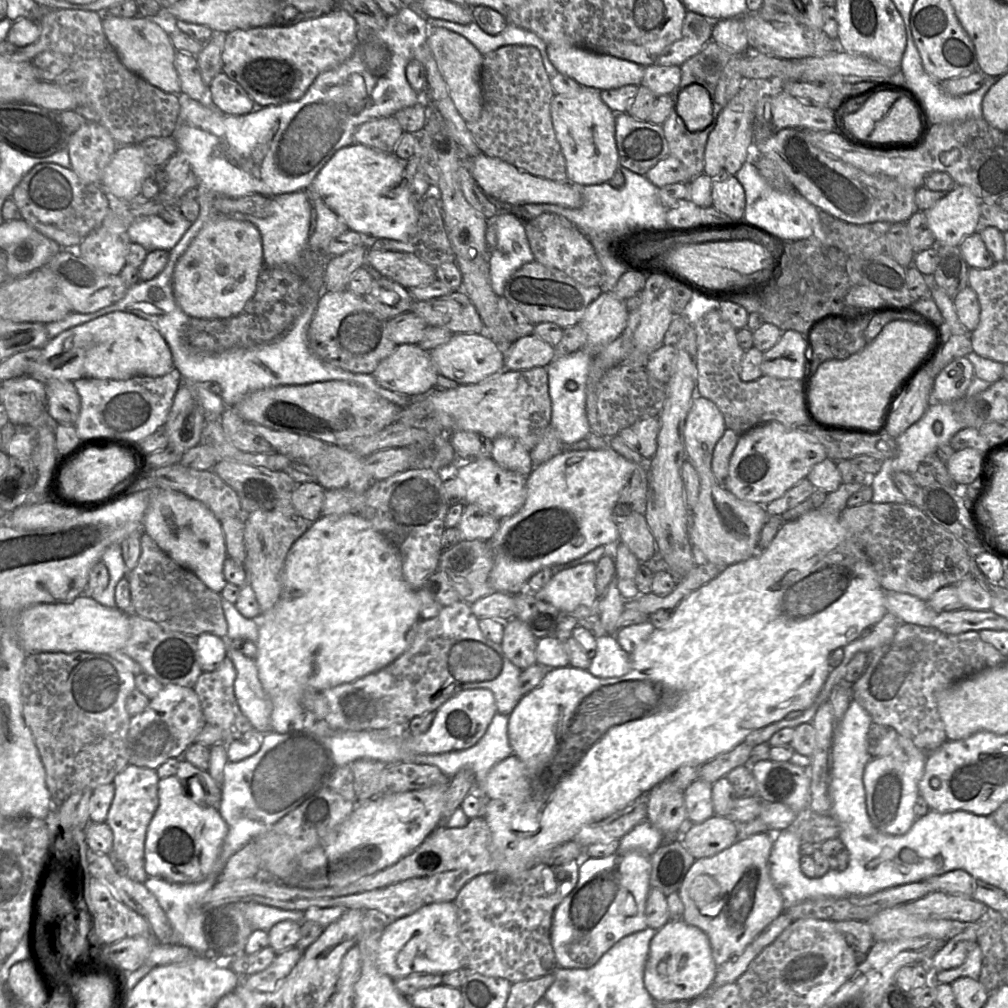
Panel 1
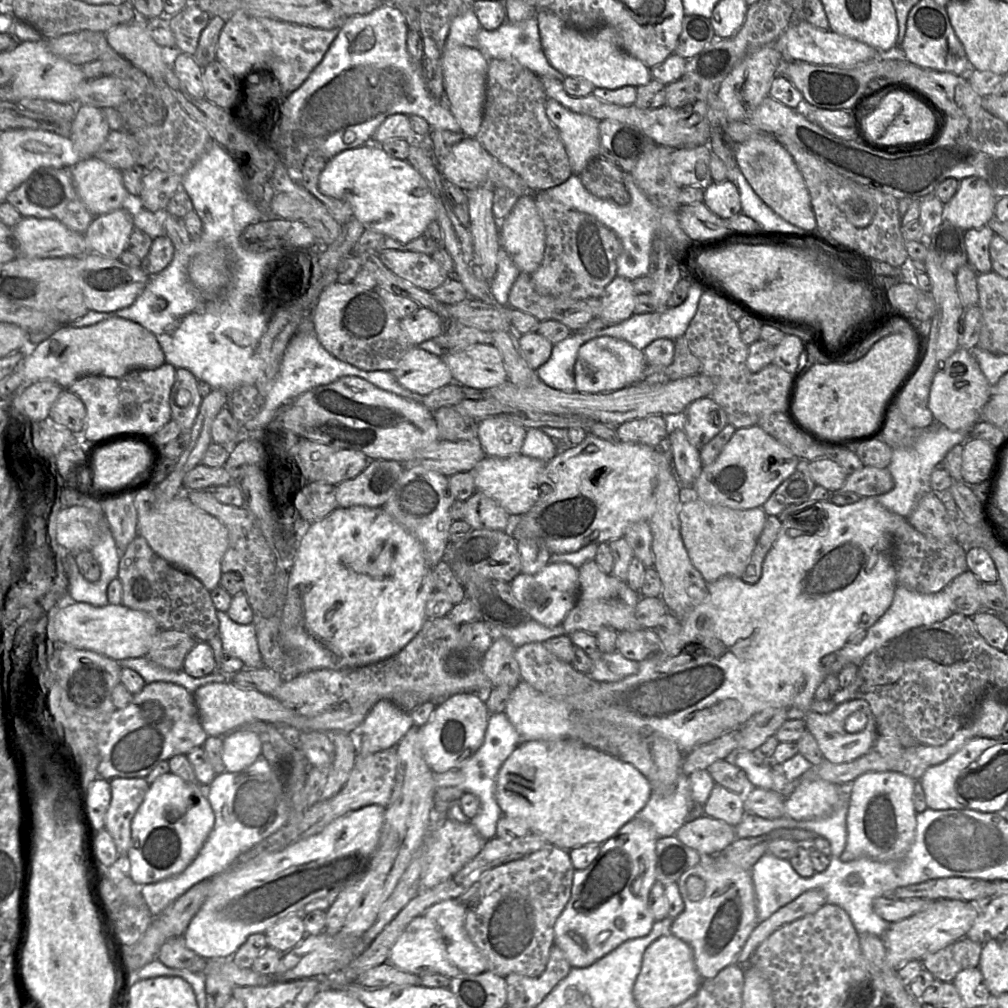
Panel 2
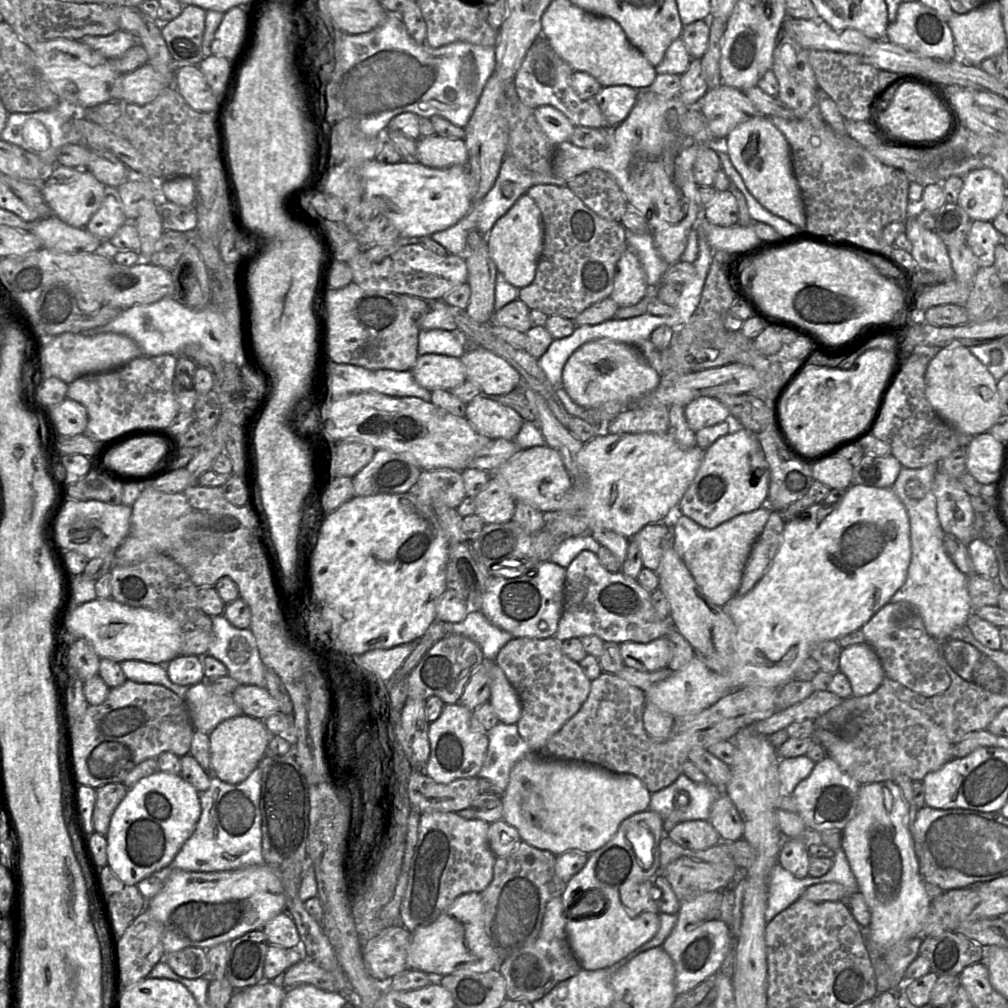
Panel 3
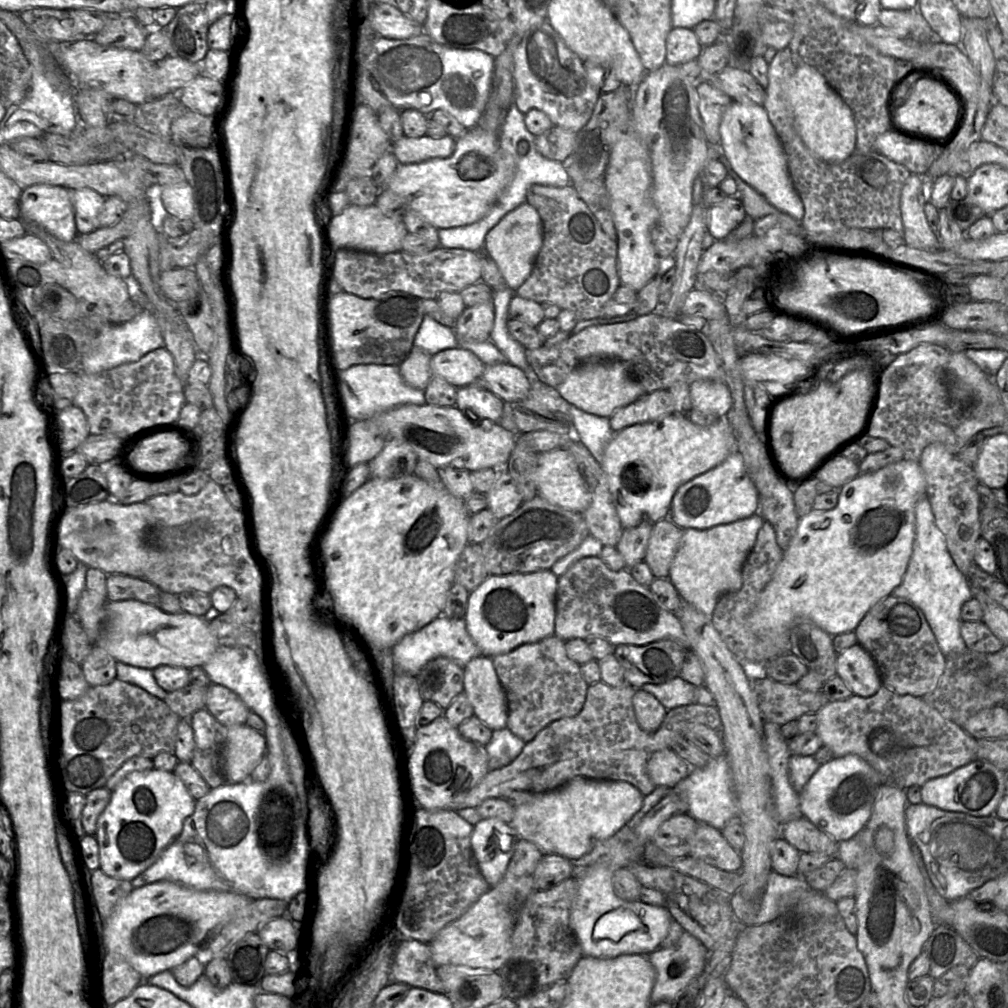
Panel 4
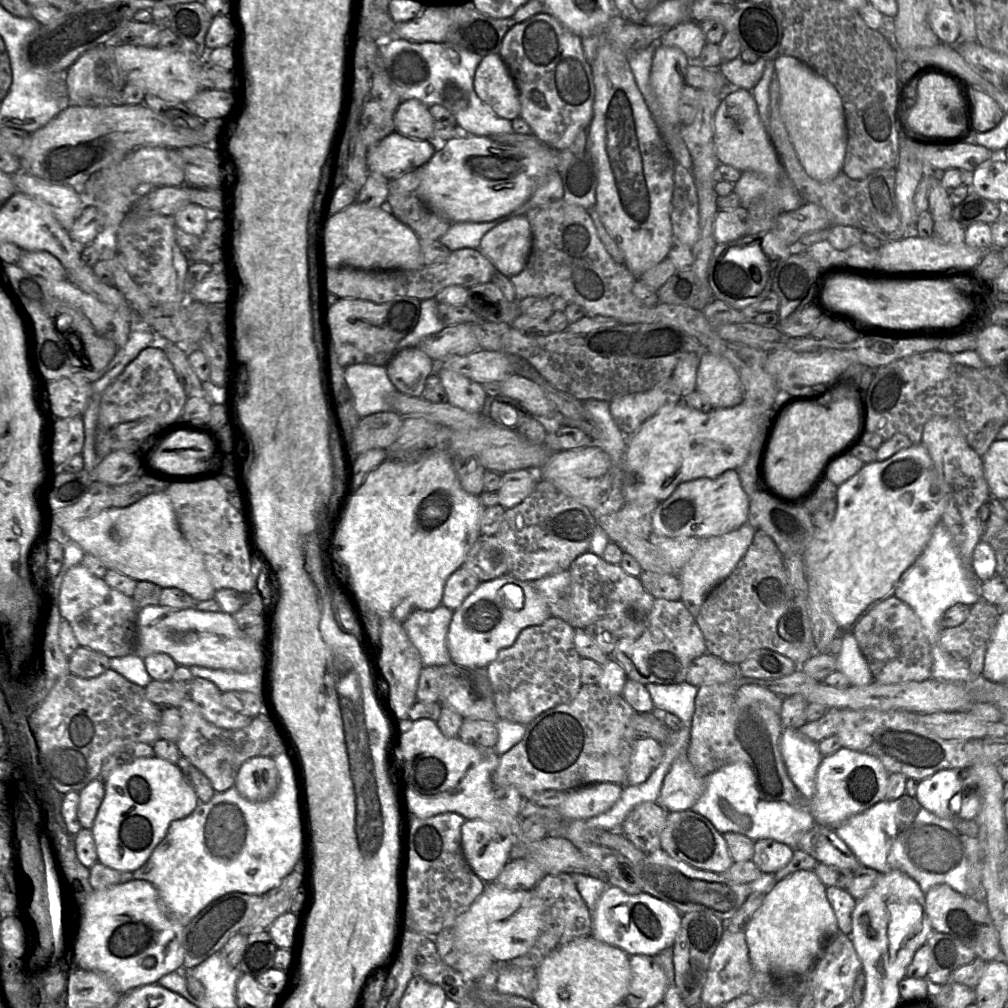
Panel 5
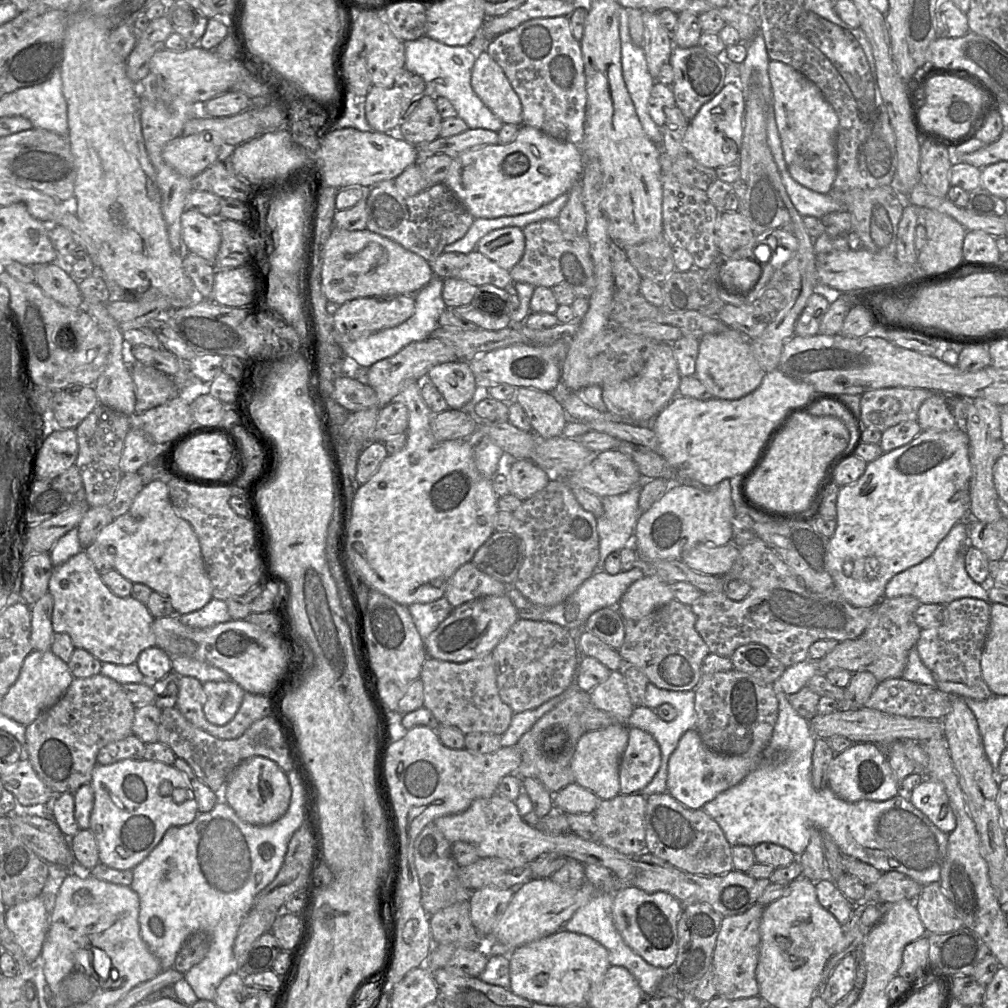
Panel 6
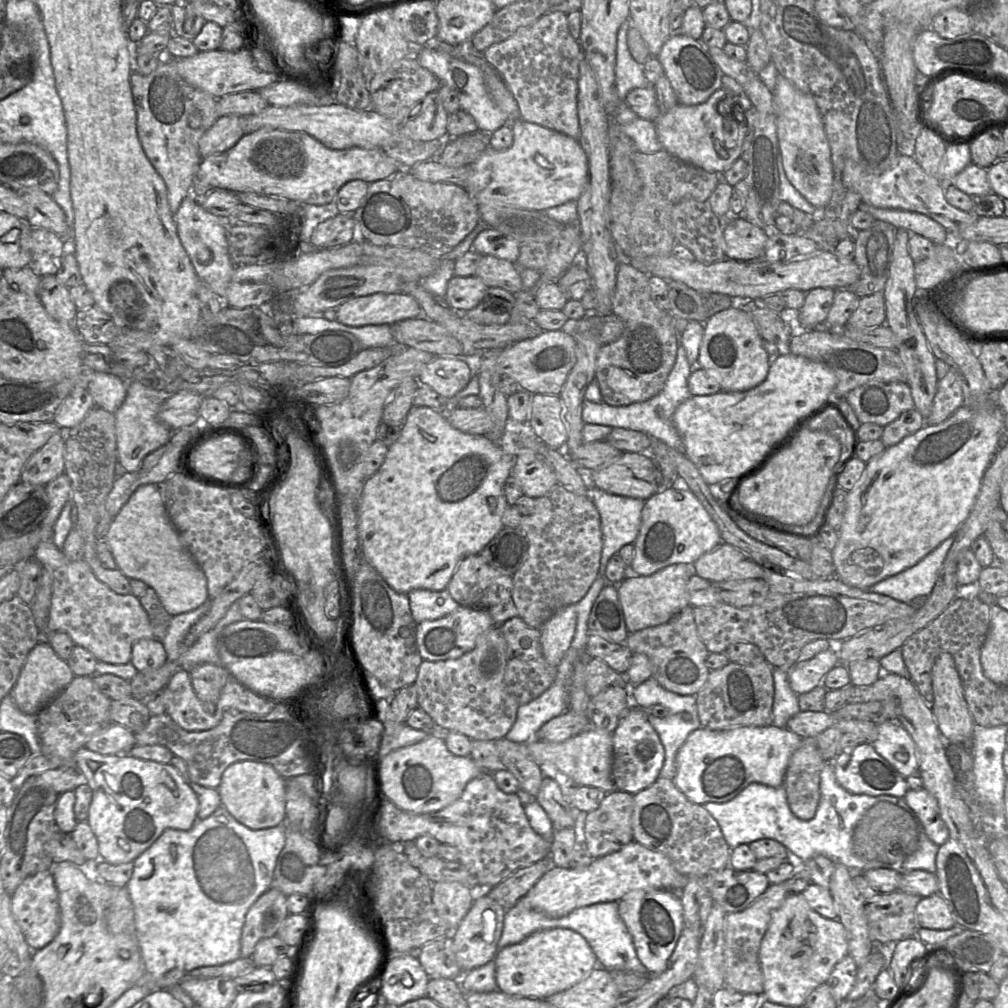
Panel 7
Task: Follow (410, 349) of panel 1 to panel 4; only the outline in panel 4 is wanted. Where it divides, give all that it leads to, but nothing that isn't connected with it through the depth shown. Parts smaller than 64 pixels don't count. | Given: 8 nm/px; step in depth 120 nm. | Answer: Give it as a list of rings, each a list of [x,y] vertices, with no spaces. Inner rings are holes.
[[[461,347],[445,349],[431,356],[432,376],[440,376],[454,387],[468,386],[480,378],[485,364]]]

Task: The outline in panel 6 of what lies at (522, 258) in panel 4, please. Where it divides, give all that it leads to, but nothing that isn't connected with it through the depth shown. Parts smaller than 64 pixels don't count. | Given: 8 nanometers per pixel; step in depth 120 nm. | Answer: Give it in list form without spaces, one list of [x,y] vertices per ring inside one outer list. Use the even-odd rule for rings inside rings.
[[[502,227],[483,236],[477,243],[476,251],[510,271],[521,259],[525,249],[522,228]]]

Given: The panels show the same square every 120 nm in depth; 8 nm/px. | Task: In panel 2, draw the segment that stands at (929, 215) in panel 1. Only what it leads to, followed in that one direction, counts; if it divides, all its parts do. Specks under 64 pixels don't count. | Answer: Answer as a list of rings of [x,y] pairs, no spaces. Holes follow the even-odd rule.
[[[971,176],[959,181],[952,199],[944,204],[944,219],[964,232],[986,226],[995,214],[996,196],[981,178]]]

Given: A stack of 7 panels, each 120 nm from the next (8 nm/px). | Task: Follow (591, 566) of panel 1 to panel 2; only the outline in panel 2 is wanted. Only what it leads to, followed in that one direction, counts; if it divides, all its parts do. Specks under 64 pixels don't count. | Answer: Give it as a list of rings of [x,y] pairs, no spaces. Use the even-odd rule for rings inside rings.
[[[549,563],[536,574],[519,574],[511,582],[516,599],[532,619],[544,626],[555,627],[564,622],[579,596],[579,569],[569,563]]]

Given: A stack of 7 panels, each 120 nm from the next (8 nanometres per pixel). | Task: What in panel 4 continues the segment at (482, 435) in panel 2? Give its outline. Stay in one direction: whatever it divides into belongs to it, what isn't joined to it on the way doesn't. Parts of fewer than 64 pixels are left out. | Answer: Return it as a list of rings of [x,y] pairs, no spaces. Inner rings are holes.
[[[463,386],[457,388],[455,407],[462,411],[467,419],[488,426],[501,419],[504,401],[489,390]]]

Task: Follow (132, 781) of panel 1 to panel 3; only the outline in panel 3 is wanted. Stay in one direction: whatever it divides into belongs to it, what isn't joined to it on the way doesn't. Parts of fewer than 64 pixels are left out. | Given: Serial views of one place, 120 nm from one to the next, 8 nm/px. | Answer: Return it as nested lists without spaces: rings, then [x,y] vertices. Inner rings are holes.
[[[111,783],[96,789],[96,803],[93,810],[94,832],[106,836],[113,813],[125,798],[129,788],[123,783]]]

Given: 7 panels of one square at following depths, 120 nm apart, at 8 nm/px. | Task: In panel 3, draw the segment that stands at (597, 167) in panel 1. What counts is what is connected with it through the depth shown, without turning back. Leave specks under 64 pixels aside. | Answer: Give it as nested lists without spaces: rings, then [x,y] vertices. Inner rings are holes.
[[[542,105],[534,109],[534,115],[555,145],[569,141],[575,126],[561,111],[550,105]]]

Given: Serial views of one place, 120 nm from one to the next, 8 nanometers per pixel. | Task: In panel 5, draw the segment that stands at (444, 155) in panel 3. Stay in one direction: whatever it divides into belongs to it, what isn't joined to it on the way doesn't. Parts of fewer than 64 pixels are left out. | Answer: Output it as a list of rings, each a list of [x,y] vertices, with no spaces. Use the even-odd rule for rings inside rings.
[[[395,130],[368,149],[367,165],[370,172],[392,180],[423,166],[435,152],[433,140],[410,138]]]

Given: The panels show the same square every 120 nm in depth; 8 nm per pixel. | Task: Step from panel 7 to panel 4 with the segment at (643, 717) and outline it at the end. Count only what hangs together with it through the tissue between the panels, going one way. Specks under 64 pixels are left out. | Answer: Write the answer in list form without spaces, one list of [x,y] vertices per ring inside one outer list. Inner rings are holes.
[[[672,749],[654,752],[647,762],[647,772],[656,786],[672,787],[686,778],[692,767]]]

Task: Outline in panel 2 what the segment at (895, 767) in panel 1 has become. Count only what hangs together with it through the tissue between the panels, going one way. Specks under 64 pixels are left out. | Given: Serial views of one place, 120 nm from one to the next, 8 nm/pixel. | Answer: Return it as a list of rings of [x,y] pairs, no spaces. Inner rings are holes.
[[[866,772],[850,785],[847,842],[843,861],[865,856],[887,862],[903,858],[910,849],[916,829],[913,791],[917,780],[899,772]]]

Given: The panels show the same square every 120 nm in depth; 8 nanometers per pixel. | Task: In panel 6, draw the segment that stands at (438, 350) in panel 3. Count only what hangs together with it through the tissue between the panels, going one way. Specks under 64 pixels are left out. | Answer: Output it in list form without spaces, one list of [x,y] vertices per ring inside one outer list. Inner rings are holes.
[[[434,276],[426,286],[414,295],[414,313],[398,326],[382,329],[359,339],[351,340],[338,334],[333,324],[333,337],[336,343],[341,346],[346,357],[354,360],[359,366],[368,368],[382,359],[394,356],[412,342],[423,341],[429,338],[432,332],[439,326],[439,317],[446,308],[442,298],[443,284],[444,280],[442,278]]]

